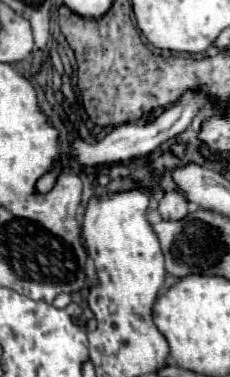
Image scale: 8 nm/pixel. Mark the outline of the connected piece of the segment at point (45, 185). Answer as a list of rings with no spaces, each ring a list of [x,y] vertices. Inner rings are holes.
[[[56,167],[52,173],[46,173],[46,175],[38,181],[38,185],[36,185],[36,187],[38,187],[38,191],[40,191],[40,193],[46,193],[46,191],[50,191],[50,189],[52,189],[52,185],[54,185],[54,181],[56,181],[56,177],[58,177],[58,171],[60,171],[60,169]]]

